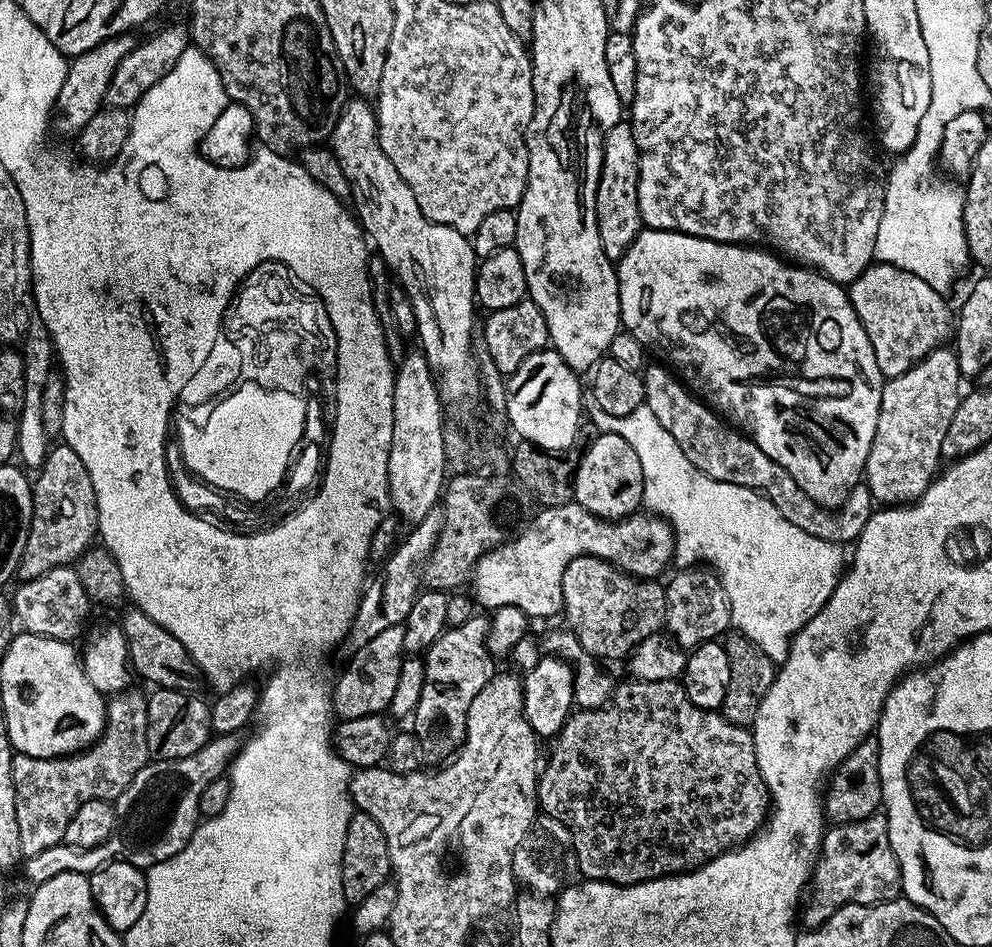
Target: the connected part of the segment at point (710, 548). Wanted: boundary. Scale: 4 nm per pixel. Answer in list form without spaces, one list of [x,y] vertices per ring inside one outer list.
[[[643,406],[622,417],[606,414],[600,408],[593,413],[597,433],[618,434],[618,438],[625,440],[633,448],[634,454],[638,454],[644,479],[643,507],[667,520],[672,527],[672,533],[676,536],[675,563],[680,563],[680,566],[711,566],[726,590],[732,615],[731,627],[739,635],[750,638],[750,642],[754,642],[754,646],[758,646],[766,658],[773,662],[784,661],[798,630],[802,630],[802,626],[806,626],[806,622],[810,622],[810,618],[814,618],[814,614],[826,606],[830,594],[834,594],[846,571],[846,552],[839,548],[841,545],[834,540],[814,538],[814,534],[806,534],[806,530],[798,530],[798,526],[786,522],[778,506],[774,506],[774,502],[770,502],[763,492],[746,486],[734,486],[730,482],[718,482],[702,474],[702,470],[698,470],[698,466],[694,466],[694,462],[682,454],[682,446],[678,446],[670,430],[658,422],[654,410]]]

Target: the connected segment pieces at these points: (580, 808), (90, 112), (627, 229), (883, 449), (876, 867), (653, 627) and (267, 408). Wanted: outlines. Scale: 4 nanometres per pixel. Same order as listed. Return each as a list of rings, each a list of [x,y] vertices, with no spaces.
[[[625,679],[625,684],[617,683],[614,691],[607,704],[603,708],[586,708],[583,710],[573,711],[568,720],[564,724],[560,735],[555,737],[554,744],[556,749],[552,752],[552,757],[548,760],[548,765],[543,765],[542,771],[538,776],[538,804],[542,809],[543,815],[552,816],[558,822],[564,823],[572,836],[571,851],[576,852],[576,864],[580,867],[580,876],[585,880],[609,880],[611,884],[641,884],[647,880],[656,880],[659,876],[675,876],[681,872],[692,872],[695,868],[701,868],[706,862],[710,862],[716,856],[721,856],[723,852],[730,852],[734,848],[752,839],[757,832],[764,826],[765,820],[768,819],[770,811],[770,797],[768,795],[768,787],[762,778],[762,774],[758,770],[758,758],[756,757],[756,747],[752,741],[752,734],[748,728],[743,728],[737,724],[732,724],[723,714],[716,710],[707,708],[699,708],[694,706],[694,702],[690,702],[690,698],[686,694],[683,683],[680,680],[667,680],[666,682],[646,682],[645,680]]]
[[[125,34],[103,40],[98,46],[71,57],[66,82],[62,82],[62,90],[56,99],[55,131],[57,128],[60,132],[79,133],[80,128],[86,126],[86,122],[90,122],[90,118],[94,118],[94,114],[100,111],[108,95],[110,78],[114,78],[114,70],[118,70],[120,60],[126,58],[126,54],[130,54],[134,47],[134,40],[130,37],[131,35]]]
[[[622,118],[610,126],[604,135],[604,157],[600,167],[600,181],[596,191],[596,221],[602,238],[604,253],[616,262],[623,256],[634,238],[642,230],[638,210],[638,182],[640,181],[640,151],[634,138],[634,130],[627,119]]]
[[[948,346],[936,348],[906,374],[898,374],[885,383],[878,430],[874,430],[862,477],[877,505],[913,503],[936,479],[942,464],[942,438],[946,438],[946,426],[950,426],[950,418],[954,418],[962,399],[960,383],[958,358]]]
[[[875,814],[862,818],[861,821],[837,824],[829,827],[824,833],[820,857],[816,859],[816,867],[812,870],[812,878],[806,889],[806,899],[802,904],[803,927],[808,930],[822,927],[839,908],[847,904],[884,904],[888,900],[897,899],[901,892],[900,863],[890,846],[887,816]]]
[[[579,556],[566,566],[566,574],[562,574],[562,598],[564,599],[563,619],[568,619],[567,627],[571,635],[585,648],[589,657],[597,661],[620,660],[632,655],[642,638],[650,638],[650,634],[664,628],[666,618],[666,588],[656,580],[642,580],[616,567],[597,556]]]
[[[255,386],[240,388],[232,400],[224,400],[224,404],[212,412],[212,420],[208,420],[204,432],[186,426],[184,452],[189,453],[196,472],[204,472],[208,480],[216,480],[216,484],[224,484],[224,488],[236,488],[236,492],[244,492],[244,496],[264,496],[272,484],[280,484],[280,472],[289,472],[284,460],[288,460],[288,452],[305,439],[304,423],[308,420],[309,406],[307,399],[296,400],[296,396],[287,396],[284,392],[260,392]]]

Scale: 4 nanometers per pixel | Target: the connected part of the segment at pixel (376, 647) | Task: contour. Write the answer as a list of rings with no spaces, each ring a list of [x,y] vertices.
[[[403,625],[382,630],[370,642],[351,655],[346,670],[336,686],[333,685],[333,711],[339,719],[349,720],[383,713],[392,703],[395,687],[398,686],[401,662],[404,659],[402,646],[405,630]]]

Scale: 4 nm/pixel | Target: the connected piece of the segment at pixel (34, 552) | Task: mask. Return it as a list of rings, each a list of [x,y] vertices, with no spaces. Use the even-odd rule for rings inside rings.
[[[63,442],[57,444],[57,448],[56,445],[49,447],[44,464],[37,473],[38,478],[32,484],[32,525],[18,569],[21,581],[33,580],[55,568],[75,565],[80,557],[93,547],[98,536],[98,506],[94,482],[90,482],[90,474],[86,474],[86,466],[74,449]]]

